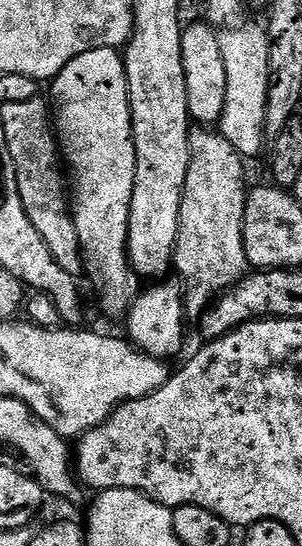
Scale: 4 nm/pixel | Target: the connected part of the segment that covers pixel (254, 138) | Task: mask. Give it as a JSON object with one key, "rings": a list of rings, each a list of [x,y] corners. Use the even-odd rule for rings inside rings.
{"rings":[[[227,29],[219,35],[224,65],[224,105],[217,131],[241,157],[255,155],[265,147],[265,97],[269,93],[269,41],[262,30]]]}

